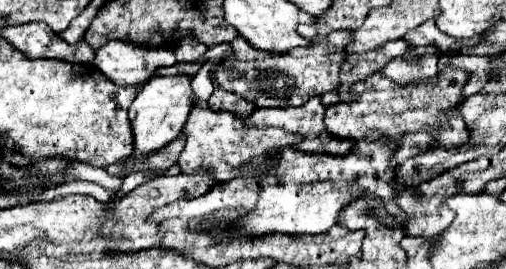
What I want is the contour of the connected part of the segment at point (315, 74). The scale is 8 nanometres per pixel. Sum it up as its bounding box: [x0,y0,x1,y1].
[210,31,350,107]

